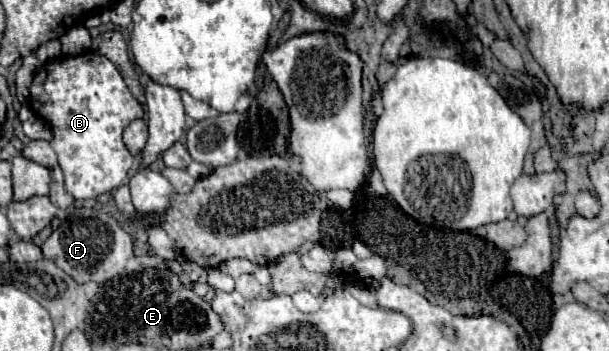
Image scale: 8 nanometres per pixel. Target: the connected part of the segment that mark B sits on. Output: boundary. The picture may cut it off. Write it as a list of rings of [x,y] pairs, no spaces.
[[[87,51],[77,57],[47,61],[33,79],[29,105],[49,123],[53,131],[51,145],[65,175],[65,189],[77,201],[111,193],[129,181],[135,157],[123,145],[123,129],[143,117],[143,107],[107,57]]]

